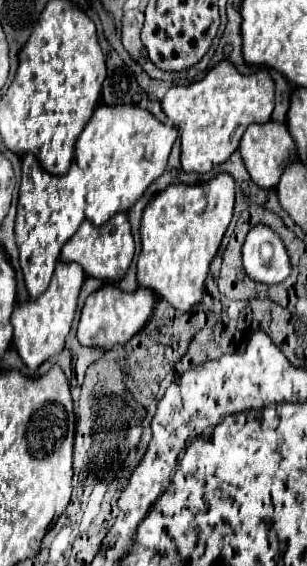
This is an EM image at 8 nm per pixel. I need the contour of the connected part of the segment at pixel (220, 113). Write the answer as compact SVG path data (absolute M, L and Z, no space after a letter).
M221 62L213 70L209 70L203 80L193 82L189 86L173 86L161 100L161 106L167 118L179 128L183 170L205 174L213 166L225 162L239 148L239 140L249 124L267 122L271 118L275 106L275 84L267 70L259 70L255 74L239 74L231 62Z

